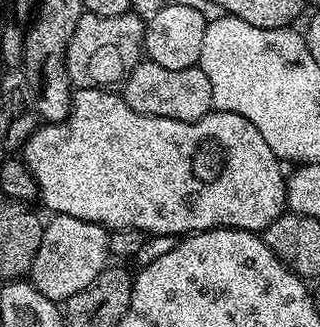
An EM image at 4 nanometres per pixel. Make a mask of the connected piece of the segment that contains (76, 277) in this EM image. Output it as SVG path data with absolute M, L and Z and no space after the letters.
M54 215L51 223L42 228L40 249L36 249L36 257L28 272L29 282L34 284L44 297L55 301L65 301L72 293L80 293L108 265L110 237L107 228L92 221L80 221L80 217Z

